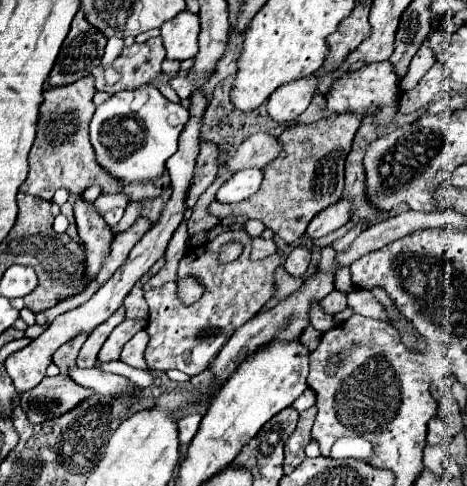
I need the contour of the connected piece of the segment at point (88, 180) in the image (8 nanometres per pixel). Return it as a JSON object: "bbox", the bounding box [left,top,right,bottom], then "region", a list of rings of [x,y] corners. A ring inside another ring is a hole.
{"bbox":[21,74,169,202],"region":[[[89,74],[83,80],[77,80],[73,84],[47,86],[45,100],[39,108],[35,144],[29,152],[29,174],[21,186],[21,192],[39,196],[43,200],[51,200],[59,188],[65,188],[71,194],[79,196],[89,186],[101,186],[105,194],[125,192],[133,202],[143,200],[143,198],[161,196],[161,192],[169,186],[167,174],[159,176],[153,182],[123,184],[121,180],[117,180],[115,176],[111,176],[107,170],[103,170],[97,164],[93,146],[89,142],[89,122],[91,122],[91,116],[95,112],[93,82],[95,82],[95,78]]]}

